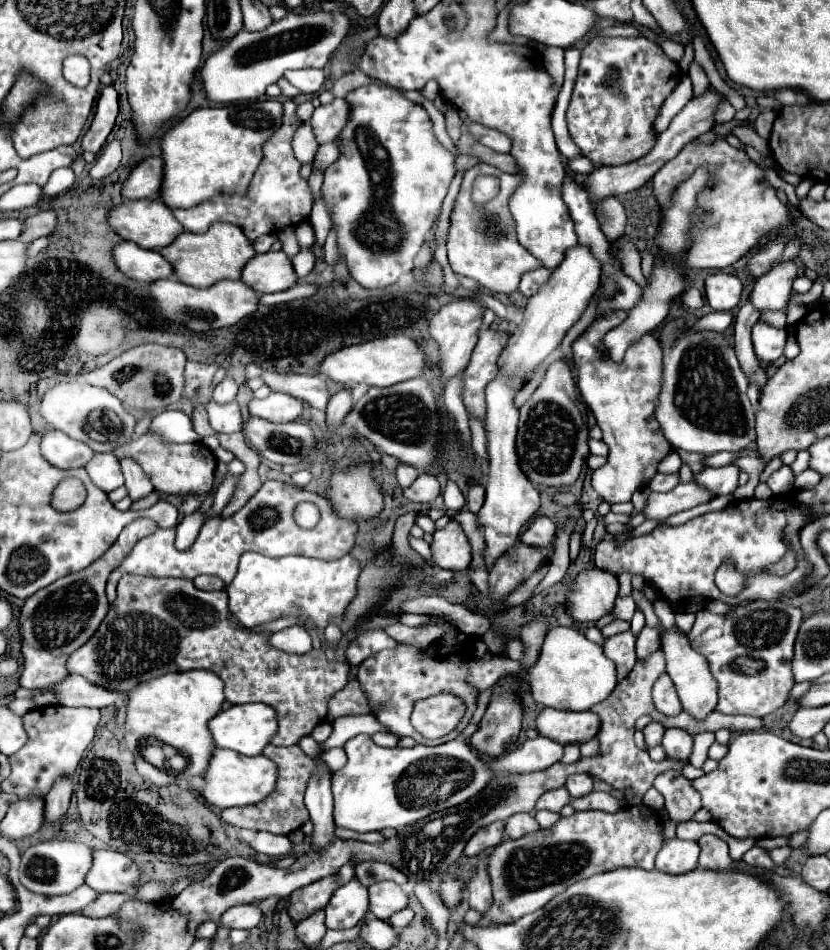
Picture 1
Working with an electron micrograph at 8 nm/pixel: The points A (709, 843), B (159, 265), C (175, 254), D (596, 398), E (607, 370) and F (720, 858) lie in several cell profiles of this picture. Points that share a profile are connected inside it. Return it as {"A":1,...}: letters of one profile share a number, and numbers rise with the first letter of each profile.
{"A":1,"B":2,"C":3,"D":4,"E":4,"F":1}

